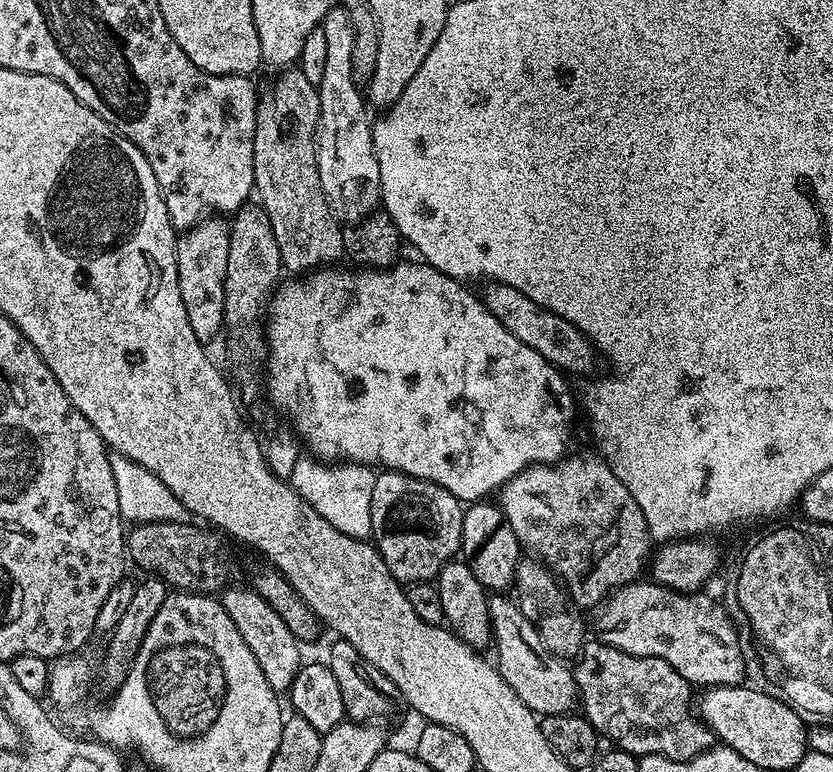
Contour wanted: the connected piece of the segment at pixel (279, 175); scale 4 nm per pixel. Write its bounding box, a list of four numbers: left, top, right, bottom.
[254,66,346,274]

